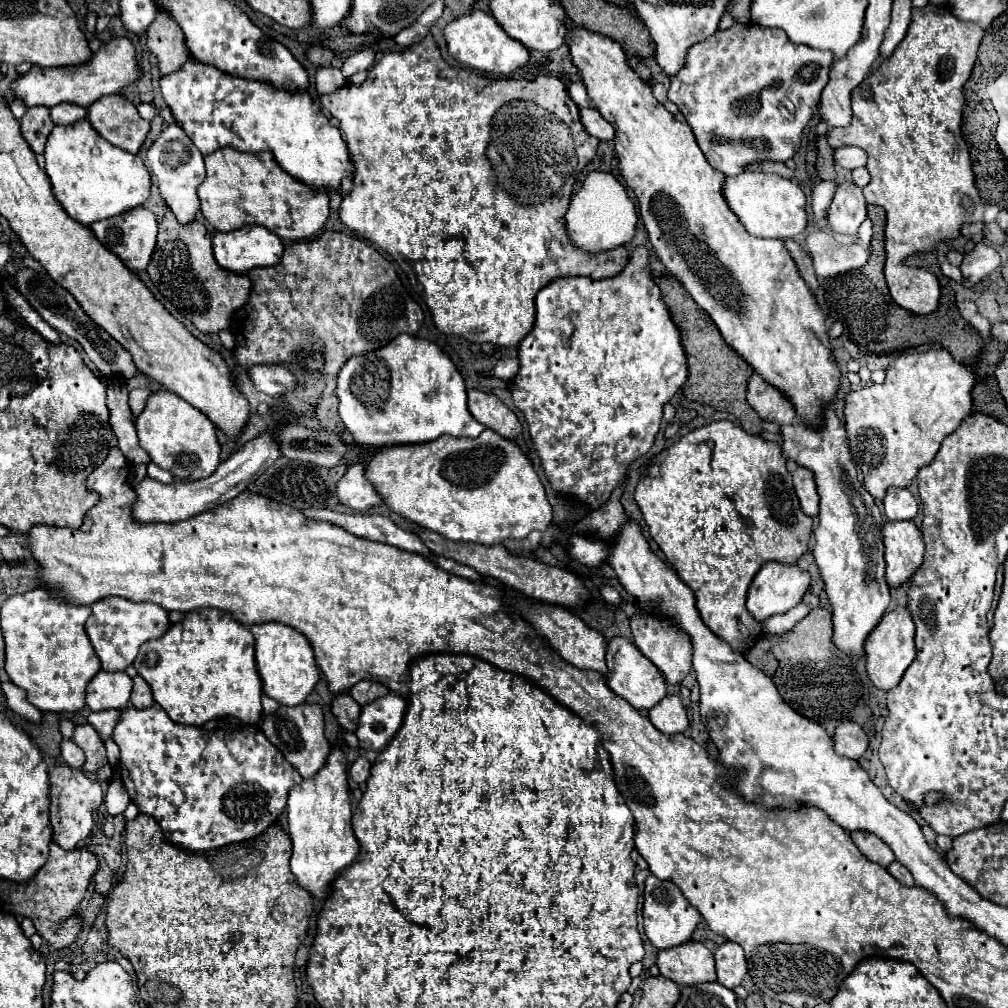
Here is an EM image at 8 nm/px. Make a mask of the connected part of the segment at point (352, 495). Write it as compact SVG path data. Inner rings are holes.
M362 464L348 466L338 482L338 498L352 510L366 510L372 508L372 504L384 504L384 498L376 492L374 484L366 480Z

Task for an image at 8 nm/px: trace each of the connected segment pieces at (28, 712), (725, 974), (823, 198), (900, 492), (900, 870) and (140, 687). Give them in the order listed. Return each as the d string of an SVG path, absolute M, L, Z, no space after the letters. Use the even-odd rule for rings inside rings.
M6 682L6 684L2 684L2 690L4 690L4 694L6 694L8 706L10 706L18 716L22 716L22 718L28 720L28 722L40 724L42 712L28 702L26 692L24 692L22 688L16 688L12 682Z
M726 942L718 946L718 950L714 952L714 960L720 984L724 984L726 988L736 988L742 984L742 978L748 972L742 946L738 946L736 942Z
M834 180L820 182L812 190L812 212L814 212L812 222L818 222L818 220L822 220L826 216L826 210L828 210L828 204L832 200L832 192L834 190L836 190L836 182Z
M888 488L884 496L884 514L888 520L914 520L918 504L906 488Z
M894 860L886 870L888 870L896 880L900 880L902 884L906 884L906 886L914 886L914 878L912 878L910 870L908 870L906 866L902 866L898 860Z
M140 676L134 678L134 688L132 688L132 696L130 696L130 702L132 706L136 708L148 708L154 704L154 696L152 696L152 690L148 686L148 682Z

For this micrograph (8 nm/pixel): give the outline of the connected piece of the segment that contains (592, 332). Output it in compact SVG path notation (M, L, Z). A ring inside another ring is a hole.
M638 246L632 252L630 264L614 278L604 278L604 280L592 280L592 278L560 278L546 288L542 288L536 296L536 322L532 332L520 342L518 350L518 360L520 360L520 370L518 374L508 382L508 392L512 394L512 400L516 408L524 414L524 420L528 424L528 432L532 438L532 444L536 448L536 454L540 458L542 470L556 494L566 496L572 502L578 502L586 506L590 512L600 508L612 494L614 488L618 488L624 478L628 466L646 454L650 446L654 444L654 438L658 434L660 422L662 422L662 406L678 392L678 388L686 382L686 356L684 348L680 344L680 332L676 332L676 324L672 324L672 318L668 316L668 308L660 300L660 292L652 280L652 274L648 270L648 252L646 248Z

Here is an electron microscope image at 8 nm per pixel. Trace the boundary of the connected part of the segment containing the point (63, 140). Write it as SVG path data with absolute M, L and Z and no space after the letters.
M80 120L72 126L56 126L48 136L44 156L44 170L56 200L72 220L84 226L142 206L150 196L150 174L140 156L112 146L88 120Z

